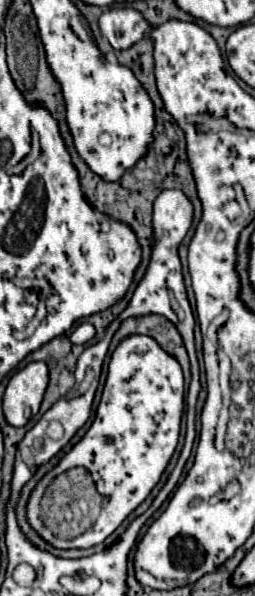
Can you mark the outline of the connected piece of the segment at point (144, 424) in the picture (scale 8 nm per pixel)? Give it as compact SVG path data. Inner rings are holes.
M126 337L112 353L102 401L92 427L36 487L28 503L30 525L58 549L86 549L102 543L160 481L178 445L183 414L184 375L178 361L164 353L152 337ZM74 467L84 467L90 471L96 491L104 497L104 505L94 521L84 525L84 521L74 519L70 521L70 527L66 527L64 537L58 537L54 529L44 525L40 501L54 477Z

